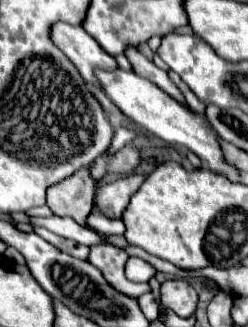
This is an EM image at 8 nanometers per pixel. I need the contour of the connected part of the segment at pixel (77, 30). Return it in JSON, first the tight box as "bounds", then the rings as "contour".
{"bounds":[50,22,118,86],"contour":[[[56,22],[50,28],[50,40],[54,42],[54,46],[58,46],[58,50],[62,50],[68,56],[68,60],[76,66],[82,78],[94,86],[98,86],[98,82],[94,82],[94,68],[118,68],[116,60],[110,54],[106,54],[98,46],[98,42],[94,42],[94,38],[90,38],[90,34],[82,30],[82,26]]]}

